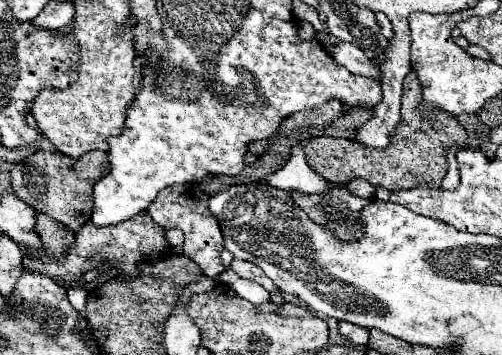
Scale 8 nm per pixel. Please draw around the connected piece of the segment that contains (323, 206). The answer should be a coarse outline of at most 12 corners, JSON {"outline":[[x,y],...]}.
{"outline":[[330,185],[290,197],[314,223],[340,241],[364,235],[358,219],[370,199]]}

